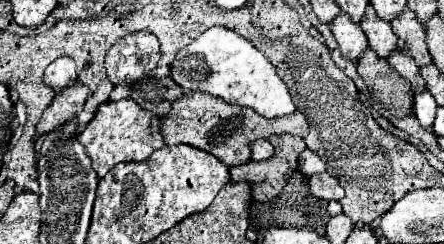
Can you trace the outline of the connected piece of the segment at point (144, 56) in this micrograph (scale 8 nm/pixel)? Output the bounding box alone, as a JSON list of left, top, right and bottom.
[106,31,160,85]

